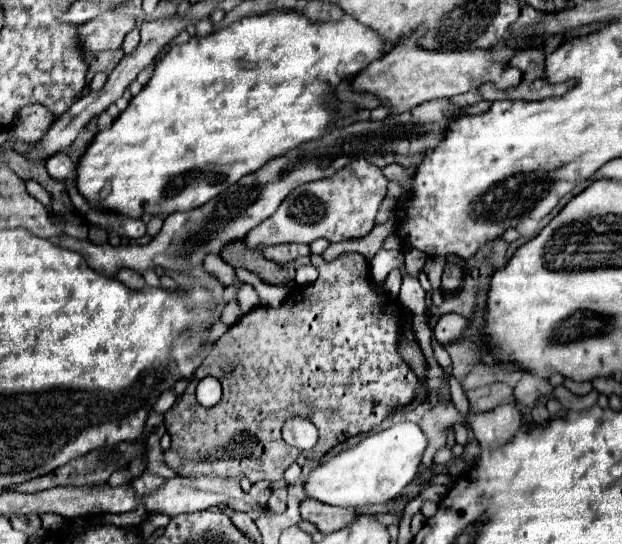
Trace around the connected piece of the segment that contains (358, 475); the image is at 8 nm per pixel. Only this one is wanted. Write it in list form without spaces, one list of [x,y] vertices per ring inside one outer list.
[[[403,422],[389,430],[363,438],[359,444],[339,452],[337,456],[323,460],[305,480],[303,488],[307,498],[319,500],[329,506],[365,508],[385,504],[401,494],[401,490],[415,478],[421,464],[421,456],[427,448],[427,438],[419,424]]]

